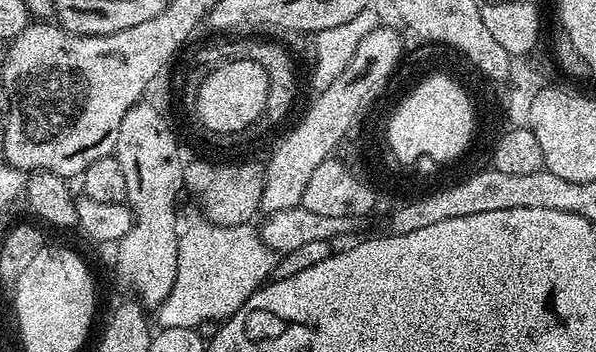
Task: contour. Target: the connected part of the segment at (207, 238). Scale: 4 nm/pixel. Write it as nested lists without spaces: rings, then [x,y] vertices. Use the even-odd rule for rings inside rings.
[[[202,224],[182,230],[177,251],[177,279],[173,291],[169,291],[165,303],[157,310],[158,324],[164,329],[199,329],[202,321],[226,321],[267,284],[275,272],[277,254],[265,244],[254,224],[233,227]]]

